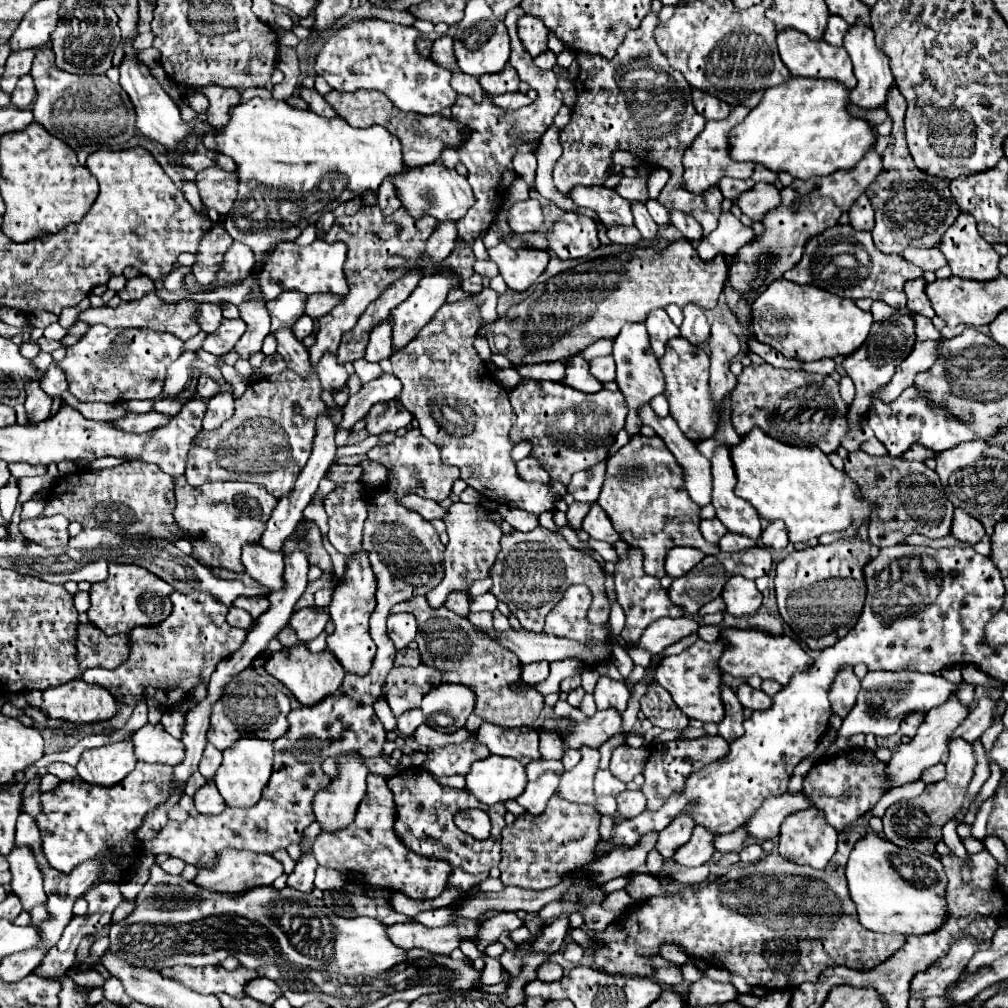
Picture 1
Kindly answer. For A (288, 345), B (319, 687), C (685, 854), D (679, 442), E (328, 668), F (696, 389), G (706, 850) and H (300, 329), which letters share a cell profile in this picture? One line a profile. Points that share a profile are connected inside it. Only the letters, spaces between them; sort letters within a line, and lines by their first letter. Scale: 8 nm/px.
A
B E
C G
D
F
H

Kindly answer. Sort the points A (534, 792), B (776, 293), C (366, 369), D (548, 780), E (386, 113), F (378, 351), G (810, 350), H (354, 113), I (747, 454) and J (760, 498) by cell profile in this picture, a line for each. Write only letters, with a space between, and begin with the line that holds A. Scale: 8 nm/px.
A D
B G
C
E H
F
I J

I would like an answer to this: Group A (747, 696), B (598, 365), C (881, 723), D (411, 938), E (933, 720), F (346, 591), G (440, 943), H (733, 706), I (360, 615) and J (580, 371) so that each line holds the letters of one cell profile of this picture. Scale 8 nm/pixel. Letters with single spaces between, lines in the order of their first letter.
A
B
C
D G
E
F I
H
J

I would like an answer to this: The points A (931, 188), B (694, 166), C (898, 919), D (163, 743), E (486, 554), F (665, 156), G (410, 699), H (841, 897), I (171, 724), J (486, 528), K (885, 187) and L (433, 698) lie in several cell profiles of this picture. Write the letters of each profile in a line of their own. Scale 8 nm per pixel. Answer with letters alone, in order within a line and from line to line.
A K
B
C
D
E J
F
G
H
I
L

